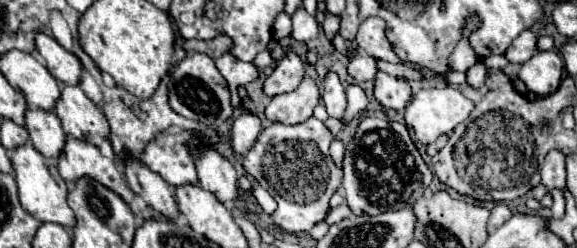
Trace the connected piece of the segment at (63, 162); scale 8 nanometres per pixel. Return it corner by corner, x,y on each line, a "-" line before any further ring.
66,138
66,144
58,156
58,172
66,182
74,182
78,180
78,176
88,174
100,184
106,184
110,190
120,194
128,204
136,196
128,188
122,172
118,172
114,160
102,156
102,152
86,140

